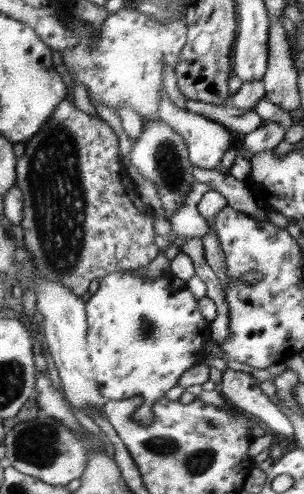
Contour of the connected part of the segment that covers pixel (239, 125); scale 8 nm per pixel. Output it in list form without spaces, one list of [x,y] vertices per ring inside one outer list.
[[[186,98],[186,110],[193,114],[205,115],[211,120],[226,126],[230,131],[235,130],[235,132],[243,135],[257,130],[261,123],[265,121],[254,110],[241,110],[231,104],[217,106],[190,98]]]

